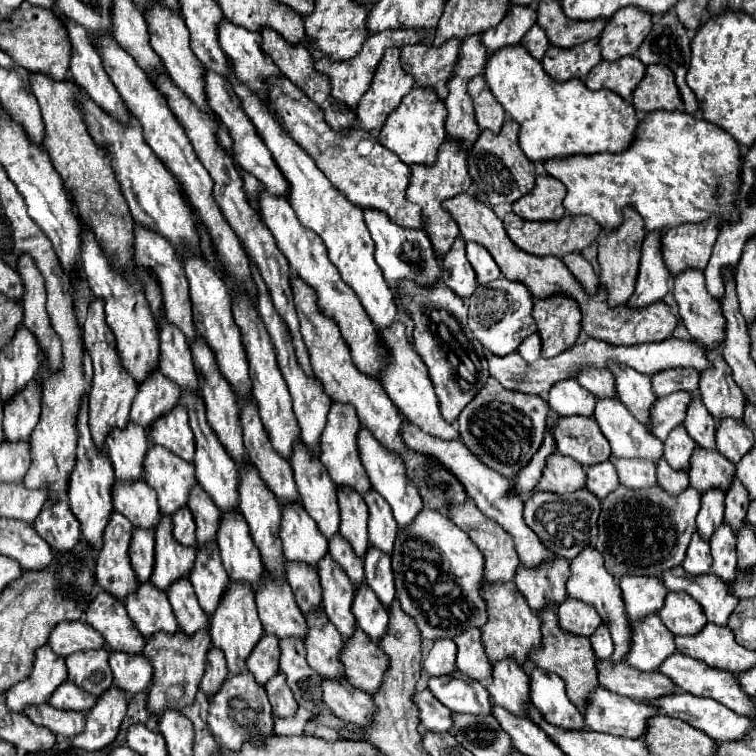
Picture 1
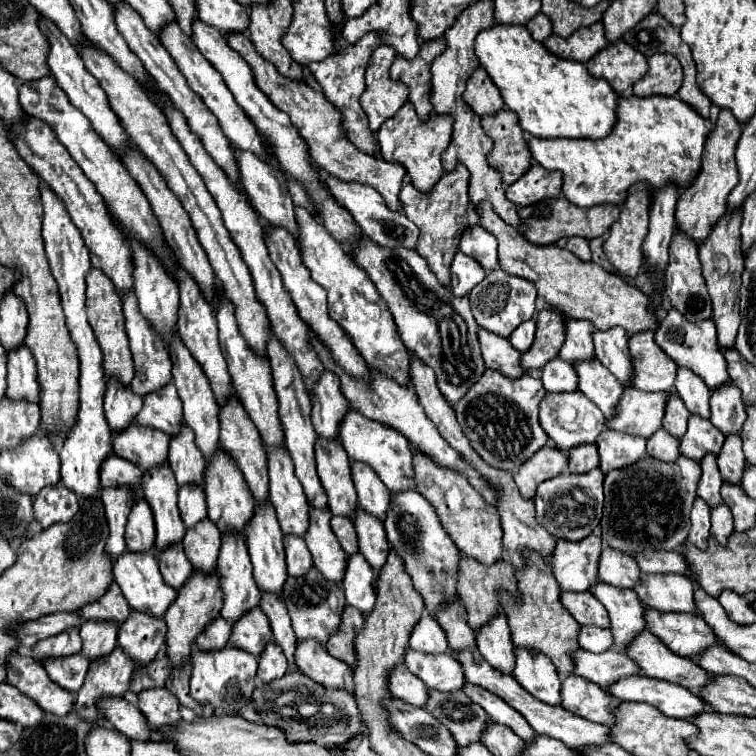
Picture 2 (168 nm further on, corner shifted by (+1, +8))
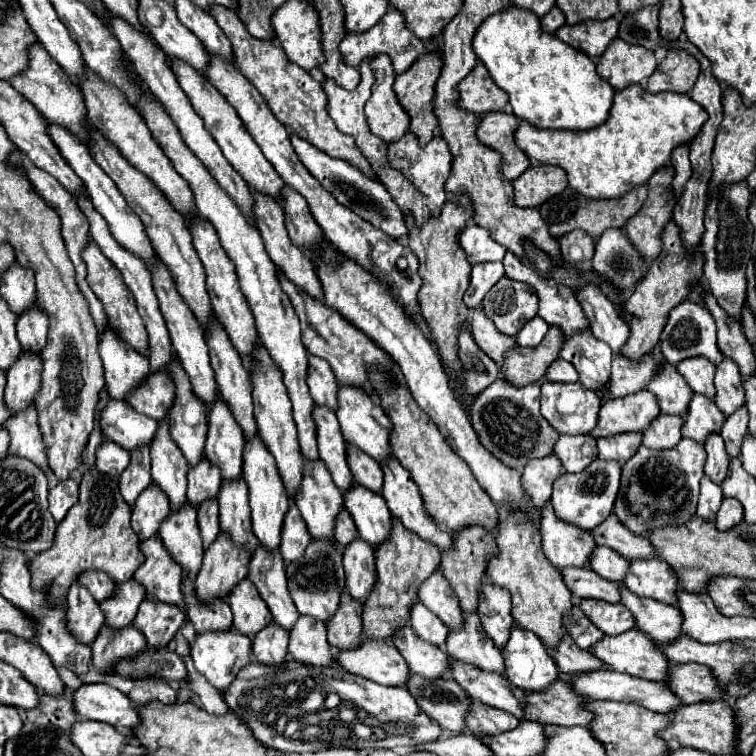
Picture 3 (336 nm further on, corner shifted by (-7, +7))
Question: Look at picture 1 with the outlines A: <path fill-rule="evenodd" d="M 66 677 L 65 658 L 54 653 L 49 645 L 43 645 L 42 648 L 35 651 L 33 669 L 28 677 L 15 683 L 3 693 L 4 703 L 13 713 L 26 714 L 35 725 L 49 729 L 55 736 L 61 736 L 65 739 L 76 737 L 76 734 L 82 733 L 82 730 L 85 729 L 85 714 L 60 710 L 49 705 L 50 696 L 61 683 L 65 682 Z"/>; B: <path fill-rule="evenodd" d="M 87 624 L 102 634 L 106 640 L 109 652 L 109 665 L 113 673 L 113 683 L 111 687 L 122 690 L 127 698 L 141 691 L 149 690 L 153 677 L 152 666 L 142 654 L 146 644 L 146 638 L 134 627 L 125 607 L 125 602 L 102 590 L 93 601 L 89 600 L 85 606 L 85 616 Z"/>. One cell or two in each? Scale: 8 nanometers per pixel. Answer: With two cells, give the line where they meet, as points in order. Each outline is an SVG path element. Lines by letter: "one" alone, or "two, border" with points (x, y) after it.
A: two, border (48, 704), (44, 703), (28, 707), (24, 711), (25, 713)
B: two, border (110, 651), (119, 650), (130, 654), (141, 653)

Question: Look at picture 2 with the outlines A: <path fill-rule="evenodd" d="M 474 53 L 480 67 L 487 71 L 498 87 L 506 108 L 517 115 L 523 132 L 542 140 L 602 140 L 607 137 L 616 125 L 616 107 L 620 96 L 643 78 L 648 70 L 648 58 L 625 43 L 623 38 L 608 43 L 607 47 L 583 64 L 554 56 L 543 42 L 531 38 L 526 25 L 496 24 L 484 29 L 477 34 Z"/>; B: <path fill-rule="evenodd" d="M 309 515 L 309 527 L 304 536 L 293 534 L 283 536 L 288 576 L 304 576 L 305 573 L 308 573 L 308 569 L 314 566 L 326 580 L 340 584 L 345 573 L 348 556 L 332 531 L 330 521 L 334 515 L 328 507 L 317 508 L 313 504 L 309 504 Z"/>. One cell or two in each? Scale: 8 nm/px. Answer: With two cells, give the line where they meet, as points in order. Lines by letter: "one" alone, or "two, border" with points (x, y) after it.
A: two, border (584, 64), (591, 74), (605, 80), (620, 95)
B: two, border (304, 536), (304, 543), (314, 565)

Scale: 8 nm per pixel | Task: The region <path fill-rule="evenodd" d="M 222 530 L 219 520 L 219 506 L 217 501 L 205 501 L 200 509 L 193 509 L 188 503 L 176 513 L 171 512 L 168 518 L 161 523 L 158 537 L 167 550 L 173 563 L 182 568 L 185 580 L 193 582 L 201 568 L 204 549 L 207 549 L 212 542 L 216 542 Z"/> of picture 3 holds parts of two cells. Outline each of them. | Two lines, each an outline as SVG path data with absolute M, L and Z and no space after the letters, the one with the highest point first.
M205 501L204 505L197 509L197 522L202 546L207 549L209 545L212 545L212 542L217 541L222 533L217 501Z
M185 503L176 513L171 512L161 523L158 537L172 562L182 568L185 580L192 583L201 568L204 555L197 509Z

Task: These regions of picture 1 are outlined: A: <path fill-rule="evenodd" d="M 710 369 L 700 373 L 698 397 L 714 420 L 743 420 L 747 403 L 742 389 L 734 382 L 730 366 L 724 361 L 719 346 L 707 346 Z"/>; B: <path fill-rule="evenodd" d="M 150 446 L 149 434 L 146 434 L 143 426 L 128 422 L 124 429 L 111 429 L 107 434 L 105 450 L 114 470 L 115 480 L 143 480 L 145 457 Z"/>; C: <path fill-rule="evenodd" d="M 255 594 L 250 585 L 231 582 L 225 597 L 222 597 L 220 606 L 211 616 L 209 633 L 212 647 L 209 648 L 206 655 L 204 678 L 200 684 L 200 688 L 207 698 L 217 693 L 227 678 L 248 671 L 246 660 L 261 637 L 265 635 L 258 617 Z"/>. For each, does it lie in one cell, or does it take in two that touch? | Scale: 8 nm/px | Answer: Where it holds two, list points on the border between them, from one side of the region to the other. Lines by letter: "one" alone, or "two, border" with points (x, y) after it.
A: one
B: one
C: two, border (212, 647), (217, 647), (223, 653), (229, 676)

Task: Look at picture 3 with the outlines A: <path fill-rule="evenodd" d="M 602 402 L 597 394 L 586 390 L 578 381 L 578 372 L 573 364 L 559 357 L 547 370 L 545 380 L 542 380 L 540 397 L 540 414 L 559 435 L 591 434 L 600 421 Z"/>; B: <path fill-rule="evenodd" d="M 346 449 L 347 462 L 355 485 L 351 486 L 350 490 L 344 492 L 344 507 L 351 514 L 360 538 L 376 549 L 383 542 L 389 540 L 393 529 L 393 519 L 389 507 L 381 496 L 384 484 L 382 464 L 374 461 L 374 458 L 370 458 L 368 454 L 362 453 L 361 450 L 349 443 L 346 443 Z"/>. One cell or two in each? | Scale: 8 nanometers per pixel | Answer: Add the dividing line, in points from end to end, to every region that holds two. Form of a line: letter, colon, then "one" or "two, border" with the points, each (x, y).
A: two, border (545, 380), (551, 382), (578, 381)
B: two, border (355, 484), (368, 489), (380, 493)

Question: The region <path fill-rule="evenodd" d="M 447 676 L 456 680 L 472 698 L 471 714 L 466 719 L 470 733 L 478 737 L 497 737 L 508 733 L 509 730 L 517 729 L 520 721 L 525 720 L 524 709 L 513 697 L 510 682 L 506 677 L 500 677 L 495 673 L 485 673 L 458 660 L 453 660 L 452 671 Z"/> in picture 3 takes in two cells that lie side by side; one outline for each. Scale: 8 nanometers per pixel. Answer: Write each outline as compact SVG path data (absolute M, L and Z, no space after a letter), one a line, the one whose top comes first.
M453 660L452 671L447 676L456 680L472 701L509 712L519 721L525 720L524 709L513 697L510 682L506 677L485 673L458 660Z
M472 701L470 710L471 714L466 719L468 731L478 737L497 737L517 729L520 724L509 712L482 705L482 702Z

